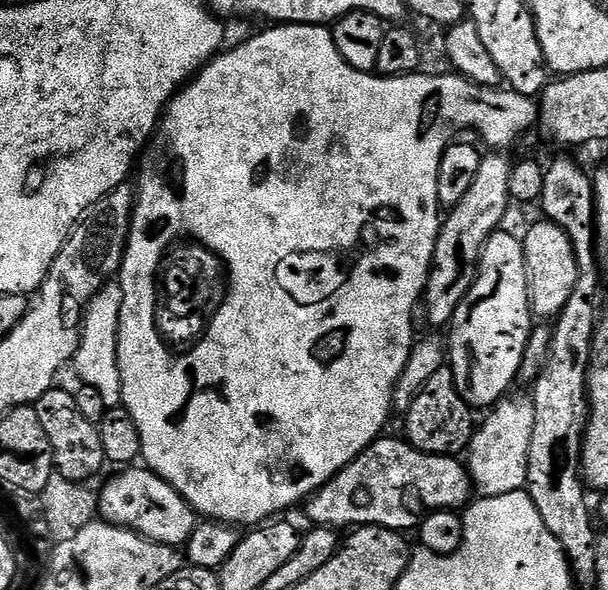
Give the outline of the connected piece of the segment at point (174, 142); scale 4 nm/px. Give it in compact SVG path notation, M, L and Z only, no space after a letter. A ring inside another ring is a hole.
M280 23L227 49L217 53L168 102L158 126L159 132L164 132L169 151L180 160L180 173L184 176L180 193L168 186L167 179L160 174L158 162L148 161L144 165L128 228L128 246L118 274L122 287L118 367L123 408L130 411L134 423L138 423L138 435L142 435L143 464L179 491L201 518L237 527L256 527L283 514L280 513L283 509L311 497L385 432L388 413L393 412L392 392L412 354L412 313L421 304L436 240L440 238L442 206L438 199L438 167L442 155L453 144L455 137L452 136L463 129L473 129L492 148L489 150L508 151L504 149L510 148L531 125L537 124L538 105L533 98L515 93L513 89L476 85L459 75L435 77L432 73L417 71L404 77L381 77L363 73L342 59L331 28L322 25ZM178 239L191 239L205 245L222 258L226 266L228 305L224 305L220 317L216 317L208 341L204 341L188 361L171 365L168 357L164 357L164 349L156 345L156 333L152 333L152 269L160 269L165 253Z

